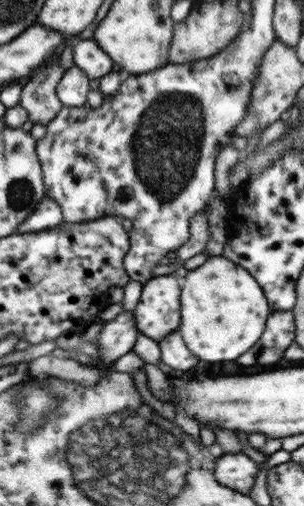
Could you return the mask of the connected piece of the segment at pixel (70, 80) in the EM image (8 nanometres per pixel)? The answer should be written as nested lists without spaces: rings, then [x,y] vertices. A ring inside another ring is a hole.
[[[77,66],[64,72],[59,82],[59,99],[64,106],[80,107],[87,103],[90,78]]]

